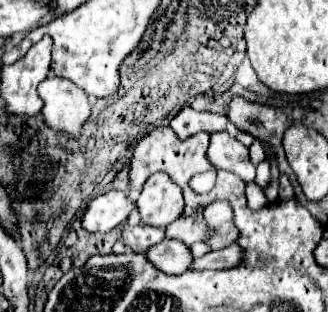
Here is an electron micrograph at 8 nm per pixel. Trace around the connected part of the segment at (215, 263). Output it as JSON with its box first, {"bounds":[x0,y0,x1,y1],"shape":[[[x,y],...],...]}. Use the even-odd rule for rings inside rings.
{"bounds":[192,244,244,270],"shape":[[[232,244],[224,250],[214,250],[202,258],[196,258],[192,268],[202,270],[202,268],[212,268],[212,270],[222,270],[222,268],[234,268],[244,260],[244,250],[238,244]]]}

